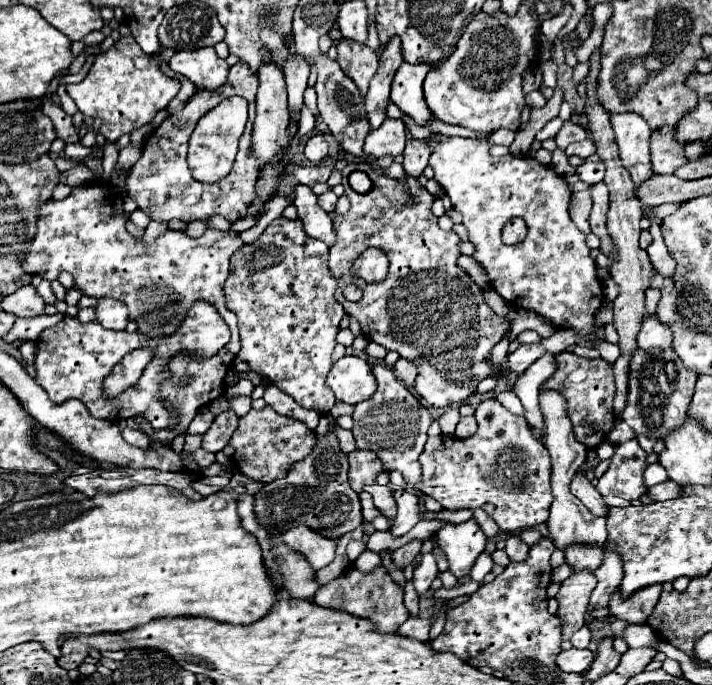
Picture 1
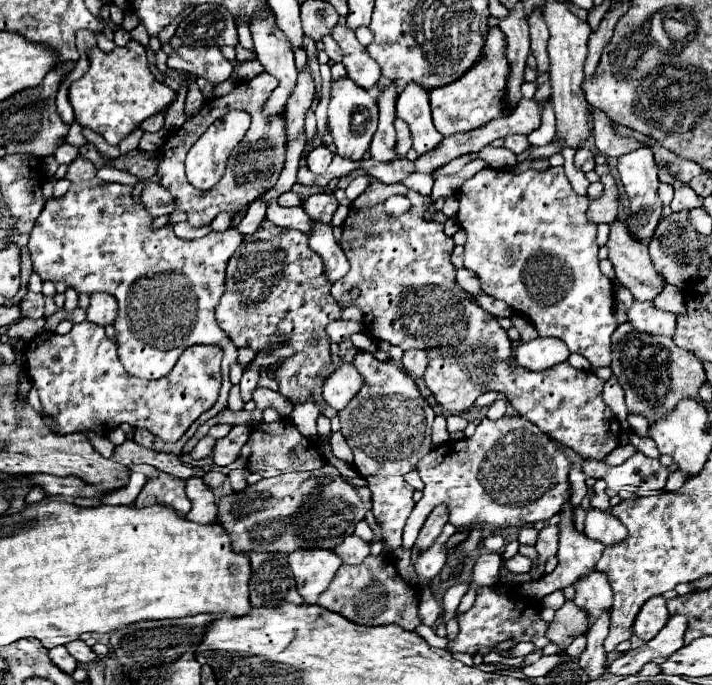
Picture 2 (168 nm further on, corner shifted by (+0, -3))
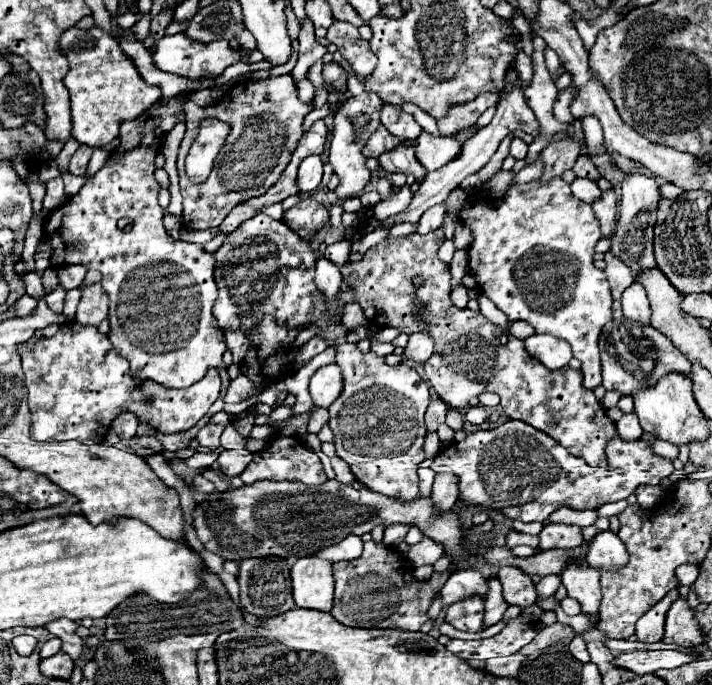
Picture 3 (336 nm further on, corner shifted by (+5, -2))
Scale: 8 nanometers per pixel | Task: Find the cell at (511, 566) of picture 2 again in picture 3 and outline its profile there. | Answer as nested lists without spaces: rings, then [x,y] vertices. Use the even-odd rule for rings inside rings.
[[[515,566],[499,568],[499,580],[503,584],[503,596],[509,604],[519,604],[521,608],[535,602],[535,584],[531,582],[531,576],[523,570],[517,570]]]

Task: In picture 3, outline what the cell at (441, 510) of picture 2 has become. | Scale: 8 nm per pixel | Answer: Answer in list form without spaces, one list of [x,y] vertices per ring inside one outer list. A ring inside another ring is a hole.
[[[451,474],[435,476],[431,500],[437,506],[439,514],[445,510],[453,510],[457,504],[457,480]]]

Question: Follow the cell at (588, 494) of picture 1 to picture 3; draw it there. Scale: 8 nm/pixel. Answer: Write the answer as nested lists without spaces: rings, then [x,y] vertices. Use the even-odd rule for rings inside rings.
[[[603,530],[603,532],[595,534],[593,540],[589,542],[589,550],[585,554],[585,560],[589,560],[591,566],[597,566],[597,570],[623,566],[627,562],[627,558],[629,558],[629,554],[625,550],[625,544],[611,530]]]

